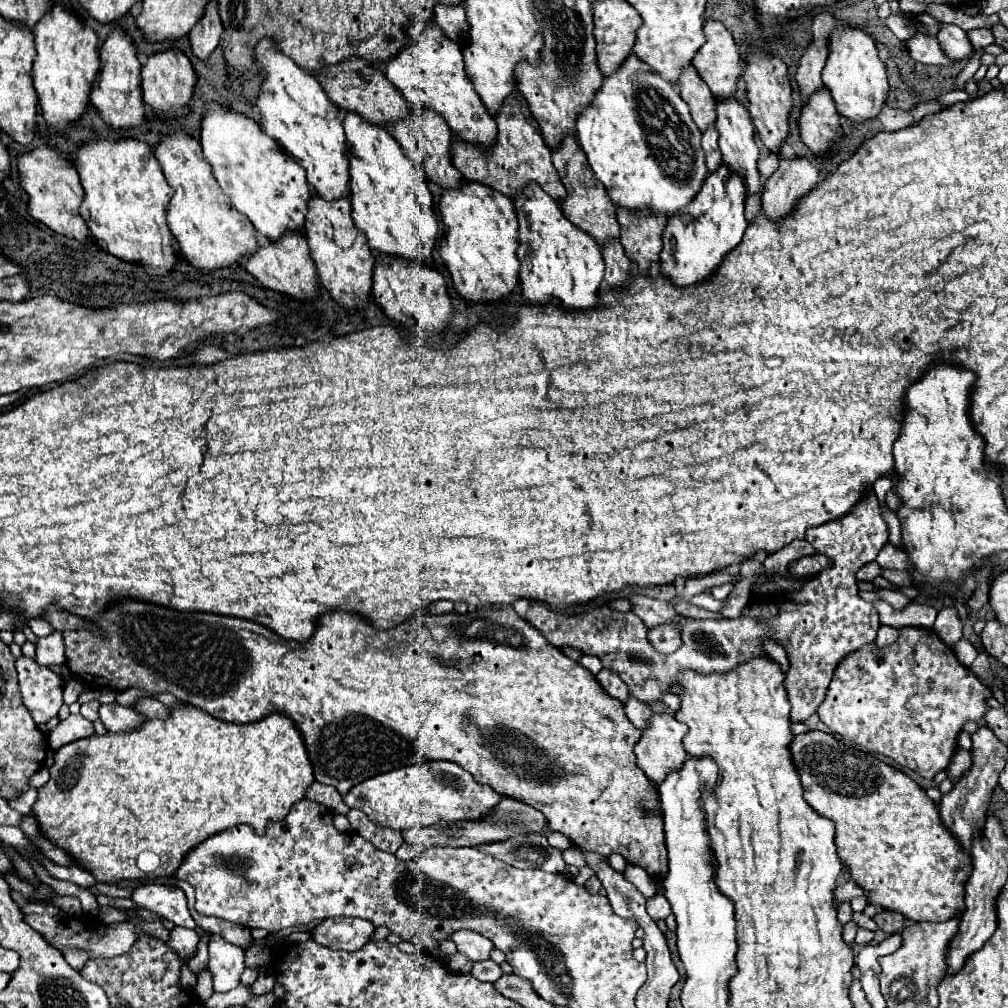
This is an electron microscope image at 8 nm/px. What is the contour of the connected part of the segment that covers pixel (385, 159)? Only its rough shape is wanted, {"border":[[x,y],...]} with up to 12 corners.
{"border":[[343,112],[357,230],[429,262],[423,170],[387,128]]}

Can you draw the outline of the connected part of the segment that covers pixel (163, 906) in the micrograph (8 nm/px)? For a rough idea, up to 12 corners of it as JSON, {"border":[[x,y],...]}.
{"border":[[145,884],[131,900],[177,926],[197,928],[177,886]]}

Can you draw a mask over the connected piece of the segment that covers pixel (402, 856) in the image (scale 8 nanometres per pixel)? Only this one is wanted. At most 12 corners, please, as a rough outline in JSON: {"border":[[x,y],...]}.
{"border":[[405,844],[395,852],[399,860],[411,860],[425,848],[419,844]]}

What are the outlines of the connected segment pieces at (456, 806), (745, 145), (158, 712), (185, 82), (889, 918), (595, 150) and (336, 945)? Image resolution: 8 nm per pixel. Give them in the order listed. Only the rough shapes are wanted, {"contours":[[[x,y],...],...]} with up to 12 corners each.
{"contours":[[[433,760],[343,796],[379,826],[479,820],[499,794]],[[735,98],[717,100],[723,162],[759,192],[755,126]],[[139,698],[133,708],[139,714],[165,718],[169,714],[155,698]],[[179,48],[141,68],[155,114],[181,116],[197,76]],[[883,910],[873,916],[879,930],[899,934],[905,918],[899,912]],[[635,54],[575,128],[617,206],[671,216],[707,178],[701,130]],[[335,918],[313,928],[321,946],[353,952],[369,942],[367,920]]]}

